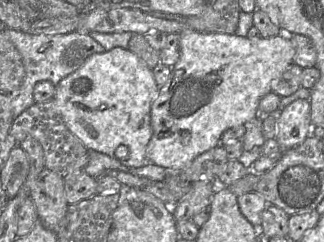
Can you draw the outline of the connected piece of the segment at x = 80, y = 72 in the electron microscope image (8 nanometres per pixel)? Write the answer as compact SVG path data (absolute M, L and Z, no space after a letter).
M115 47L91 55L75 72L57 84L54 101L68 129L90 151L117 159L130 168L151 163L146 157L152 137L151 106L159 86L153 71L128 49Z

